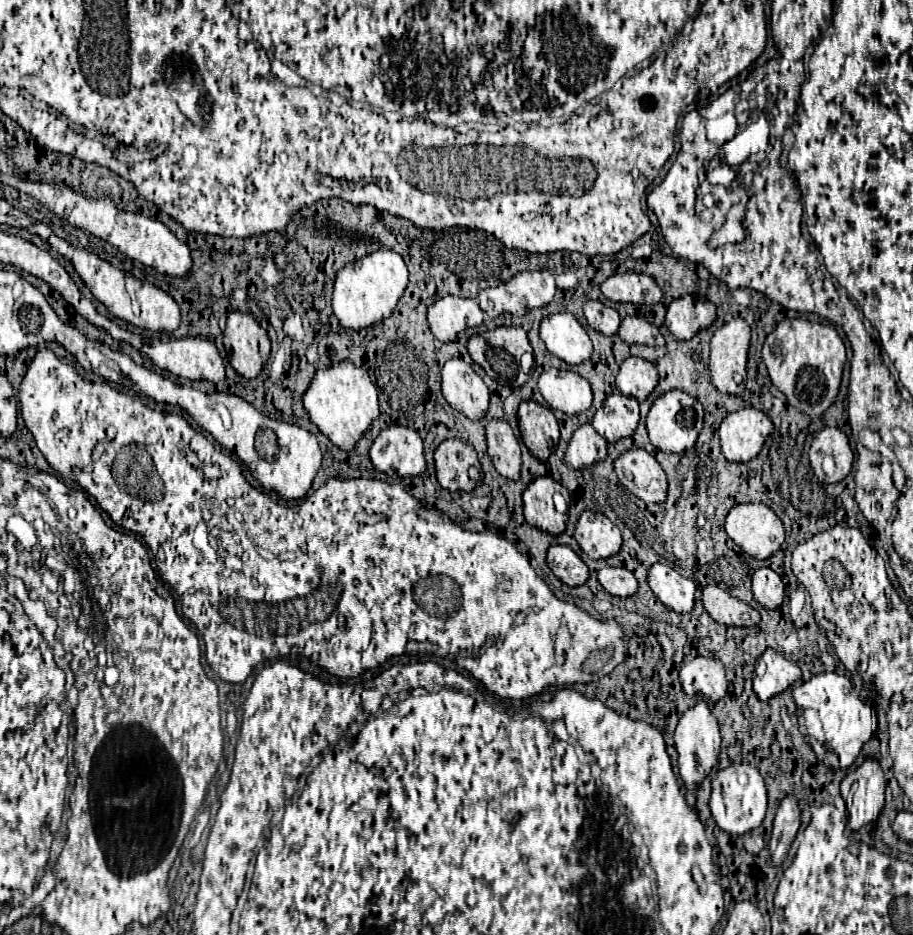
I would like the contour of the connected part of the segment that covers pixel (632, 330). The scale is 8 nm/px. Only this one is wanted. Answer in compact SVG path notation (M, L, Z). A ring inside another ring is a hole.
M627 316L621 322L619 338L627 344L647 344L647 346L663 346L665 338L661 336L659 328L649 324L639 316Z

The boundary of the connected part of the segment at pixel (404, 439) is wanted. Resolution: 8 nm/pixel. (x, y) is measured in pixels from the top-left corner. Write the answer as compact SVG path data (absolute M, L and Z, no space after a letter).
M389 426L381 430L369 454L373 466L391 478L415 478L427 468L419 434L403 426Z

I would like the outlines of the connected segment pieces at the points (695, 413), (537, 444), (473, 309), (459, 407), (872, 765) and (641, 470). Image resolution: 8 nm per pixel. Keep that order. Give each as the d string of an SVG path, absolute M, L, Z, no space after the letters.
M669 390L663 396L659 396L653 402L647 416L647 432L651 444L661 452L683 452L687 448L693 448L701 428L703 428L703 406L683 390Z
M527 400L519 404L517 420L523 444L537 460L547 462L549 454L559 444L559 424L553 412L547 406Z
M445 296L429 308L427 314L429 328L433 336L443 342L453 342L465 328L475 328L483 324L483 312L479 304L471 298Z
M453 358L443 366L443 396L451 408L471 420L481 420L489 410L489 388L471 364Z
M867 758L855 770L855 792L847 816L847 826L851 830L859 830L861 826L875 822L883 810L883 802L885 802L883 770L875 758Z
M643 448L627 450L615 460L619 482L643 502L663 504L667 496L667 474L661 464Z

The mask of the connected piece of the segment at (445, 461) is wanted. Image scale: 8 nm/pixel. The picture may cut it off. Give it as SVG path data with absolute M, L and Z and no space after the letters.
M459 438L445 440L435 450L437 482L449 492L471 492L477 484L467 476L469 466L479 466L477 452L471 444L461 442Z

